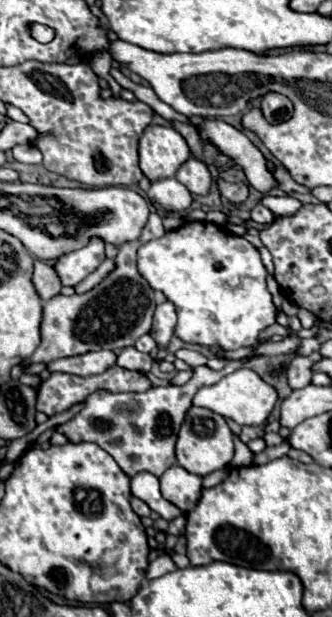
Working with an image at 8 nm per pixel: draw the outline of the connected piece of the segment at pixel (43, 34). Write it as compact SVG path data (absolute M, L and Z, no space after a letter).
M33 25L33 27L31 27L31 35L33 35L37 41L47 43L47 41L53 39L53 29L49 29L49 27L45 27L45 25Z

